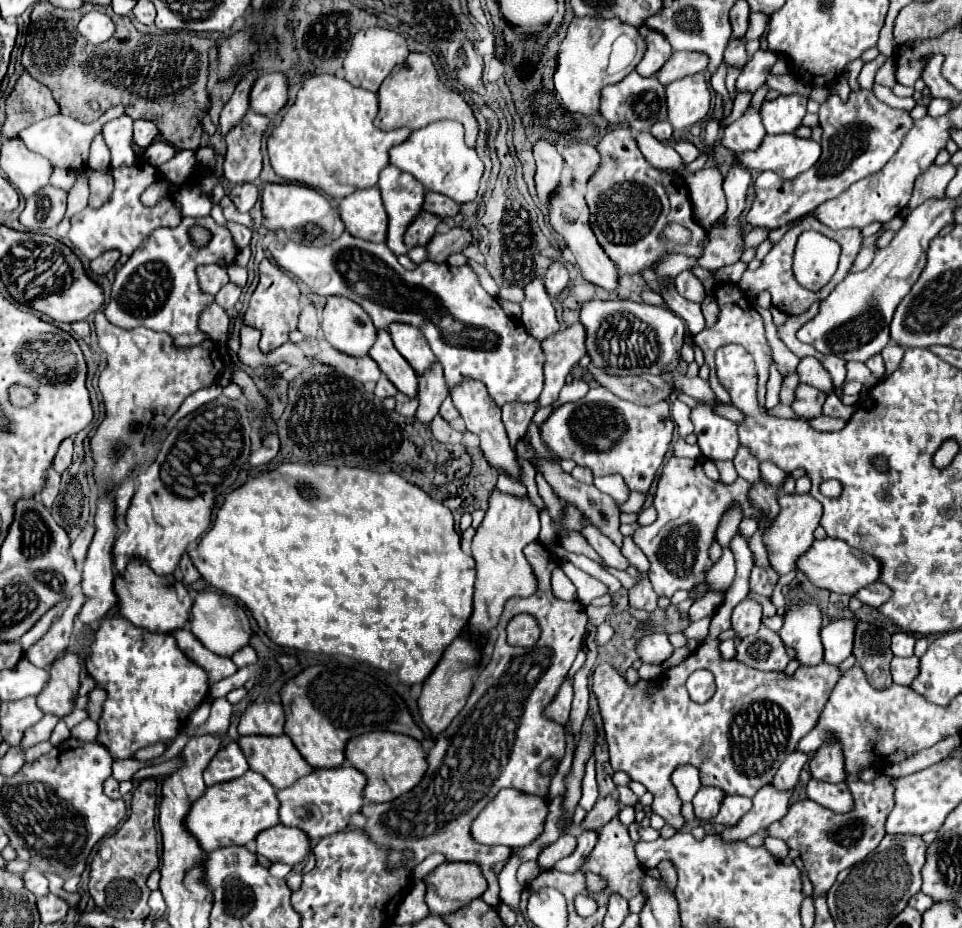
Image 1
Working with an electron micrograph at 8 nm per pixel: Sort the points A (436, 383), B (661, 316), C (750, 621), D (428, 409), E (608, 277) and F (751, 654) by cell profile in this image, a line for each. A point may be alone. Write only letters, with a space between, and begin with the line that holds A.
A D
B
C
E
F

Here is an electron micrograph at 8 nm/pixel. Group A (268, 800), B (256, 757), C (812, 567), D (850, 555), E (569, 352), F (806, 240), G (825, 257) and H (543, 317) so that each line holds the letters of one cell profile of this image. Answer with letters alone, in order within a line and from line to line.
A
B
C D
E
F G
H

